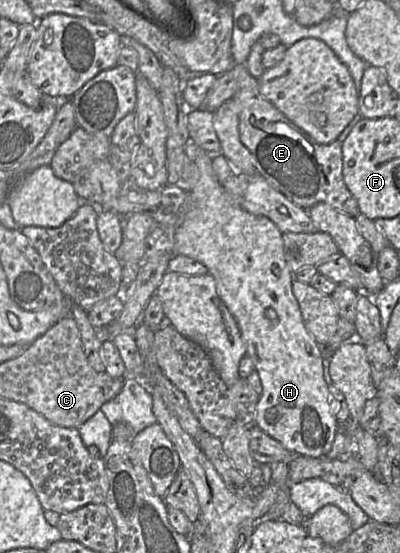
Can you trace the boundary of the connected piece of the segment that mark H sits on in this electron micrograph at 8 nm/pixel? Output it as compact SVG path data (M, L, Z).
M190 142L186 155L199 170L199 179L190 190L190 210L175 230L171 253L162 253L145 259L140 266L136 280L122 292L124 309L120 316L104 327L97 329L101 340L111 340L116 335L132 331L142 321L146 304L153 296L168 270L169 261L176 255L185 255L206 266L216 281L217 293L237 322L255 370L262 383L254 424L269 436L279 441L286 449L312 458L325 457L332 449L339 430L335 417L333 400L324 380L323 357L318 343L307 331L301 311L292 291L293 273L288 268L283 248L282 233L267 217L256 216L244 210L238 201L219 183L213 168L212 155Z

